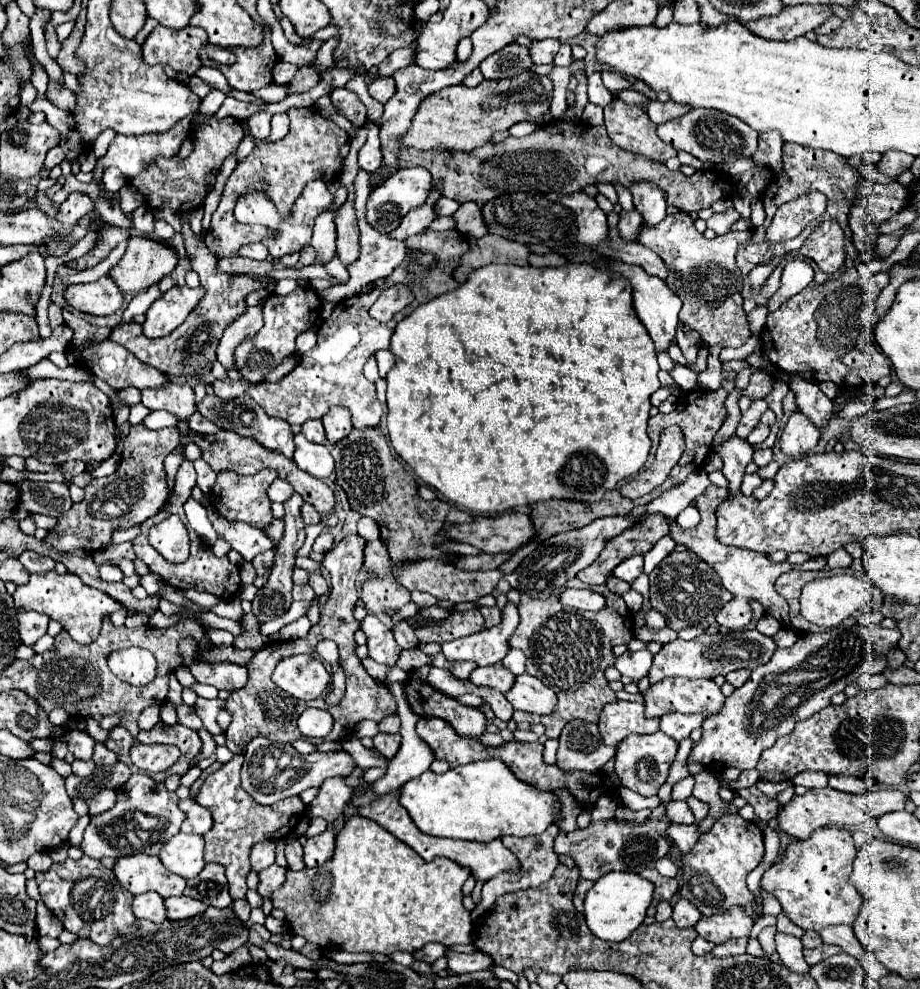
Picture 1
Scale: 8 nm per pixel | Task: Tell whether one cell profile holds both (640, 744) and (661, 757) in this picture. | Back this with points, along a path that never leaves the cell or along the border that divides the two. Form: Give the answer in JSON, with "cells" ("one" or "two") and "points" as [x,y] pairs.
{"cells":"one","points":[[650,748]]}

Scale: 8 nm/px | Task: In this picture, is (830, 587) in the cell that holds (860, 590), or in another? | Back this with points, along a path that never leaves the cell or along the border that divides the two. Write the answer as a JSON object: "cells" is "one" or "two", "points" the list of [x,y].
{"cells":"one","points":[[846,584]]}

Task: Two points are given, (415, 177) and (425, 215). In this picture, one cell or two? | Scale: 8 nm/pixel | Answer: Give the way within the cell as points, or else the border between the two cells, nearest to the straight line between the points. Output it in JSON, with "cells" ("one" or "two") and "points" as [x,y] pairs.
{"cells":"two","points":[[389,235],[397,229],[403,217],[411,209],[416,209],[424,204],[433,186]]}

